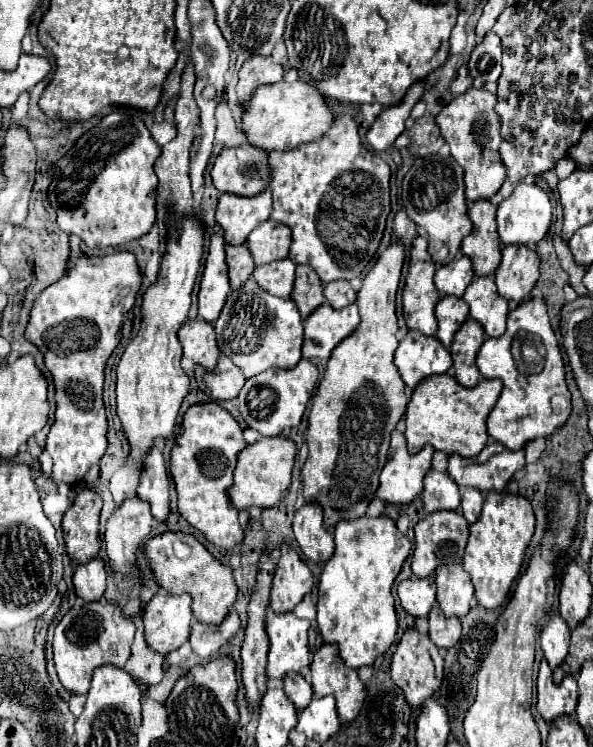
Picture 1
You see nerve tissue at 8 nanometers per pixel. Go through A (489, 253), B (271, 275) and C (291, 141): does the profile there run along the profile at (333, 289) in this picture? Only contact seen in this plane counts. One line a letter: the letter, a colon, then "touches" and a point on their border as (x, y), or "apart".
A: apart
B: apart
C: apart

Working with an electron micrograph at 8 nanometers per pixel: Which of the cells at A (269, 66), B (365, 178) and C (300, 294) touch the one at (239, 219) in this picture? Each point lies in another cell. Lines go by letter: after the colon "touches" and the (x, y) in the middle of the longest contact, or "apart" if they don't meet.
A: apart
B: touches (271, 203)
C: apart

